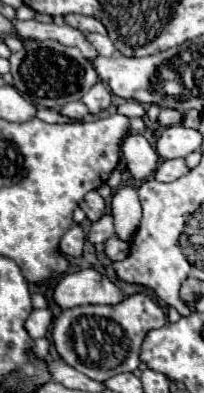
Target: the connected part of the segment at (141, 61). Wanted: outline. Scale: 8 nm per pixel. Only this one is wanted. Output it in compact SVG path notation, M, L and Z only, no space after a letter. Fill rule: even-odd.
M162 52L146 58L104 58L98 56L92 60L96 74L102 82L110 86L110 90L124 100L136 100L140 104L152 104L156 94L152 90L152 76L156 76L156 68L162 64ZM150 60L150 66L146 66Z

